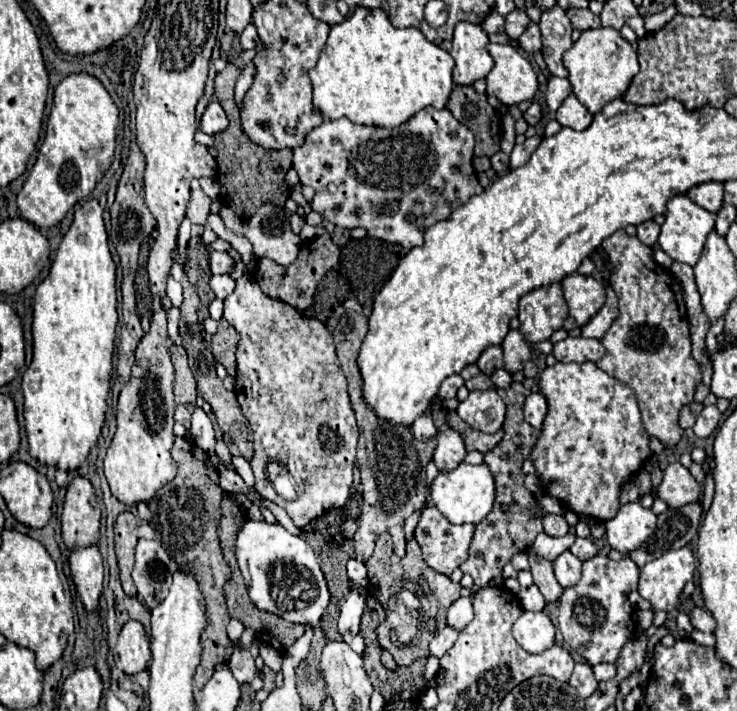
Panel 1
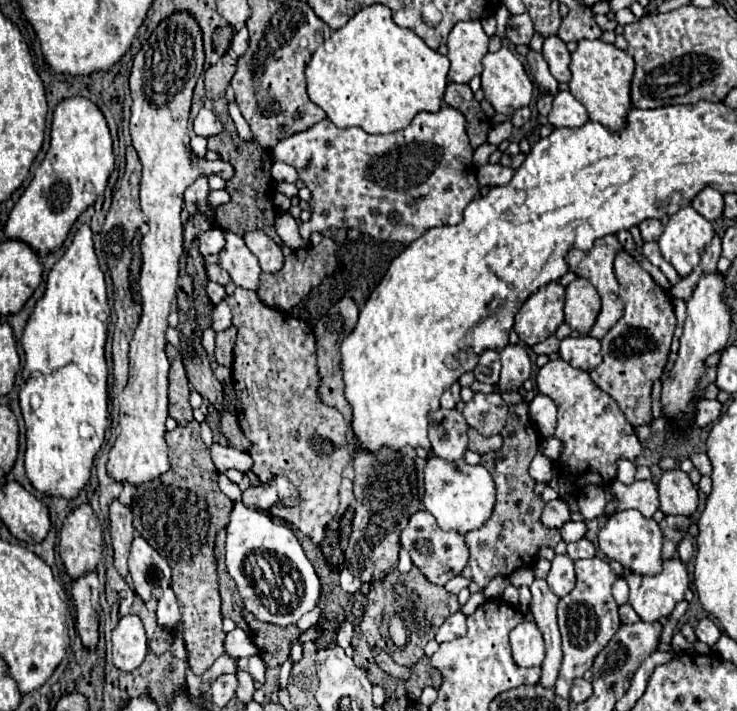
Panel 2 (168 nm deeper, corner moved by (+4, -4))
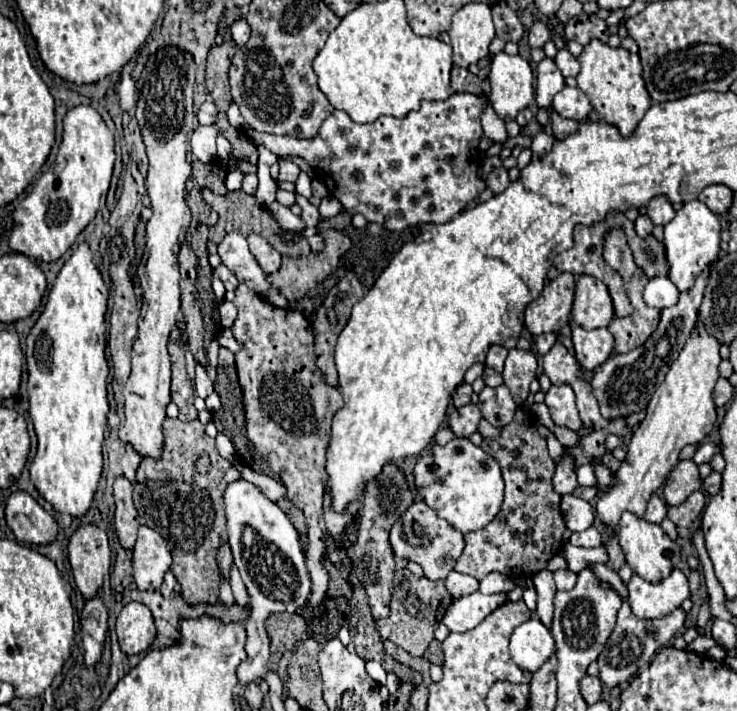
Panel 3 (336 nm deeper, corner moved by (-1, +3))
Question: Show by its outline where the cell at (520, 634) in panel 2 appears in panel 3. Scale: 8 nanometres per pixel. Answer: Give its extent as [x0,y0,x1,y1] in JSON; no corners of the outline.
[509,617,555,673]

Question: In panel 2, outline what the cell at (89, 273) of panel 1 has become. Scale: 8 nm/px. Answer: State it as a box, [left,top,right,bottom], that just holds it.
[20,224,110,498]

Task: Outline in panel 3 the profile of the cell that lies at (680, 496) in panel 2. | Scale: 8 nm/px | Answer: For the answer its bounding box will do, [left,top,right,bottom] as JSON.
[663,461,701,505]

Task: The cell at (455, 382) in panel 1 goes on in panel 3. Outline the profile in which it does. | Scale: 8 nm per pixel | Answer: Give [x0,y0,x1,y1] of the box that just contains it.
[453,383,473,407]

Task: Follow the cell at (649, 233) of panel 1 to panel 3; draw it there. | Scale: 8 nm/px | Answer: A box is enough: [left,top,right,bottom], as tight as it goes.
[647,195,675,225]

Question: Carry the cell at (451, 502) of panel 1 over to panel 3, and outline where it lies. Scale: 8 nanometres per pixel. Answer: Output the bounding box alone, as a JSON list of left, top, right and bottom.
[415,439,503,533]

